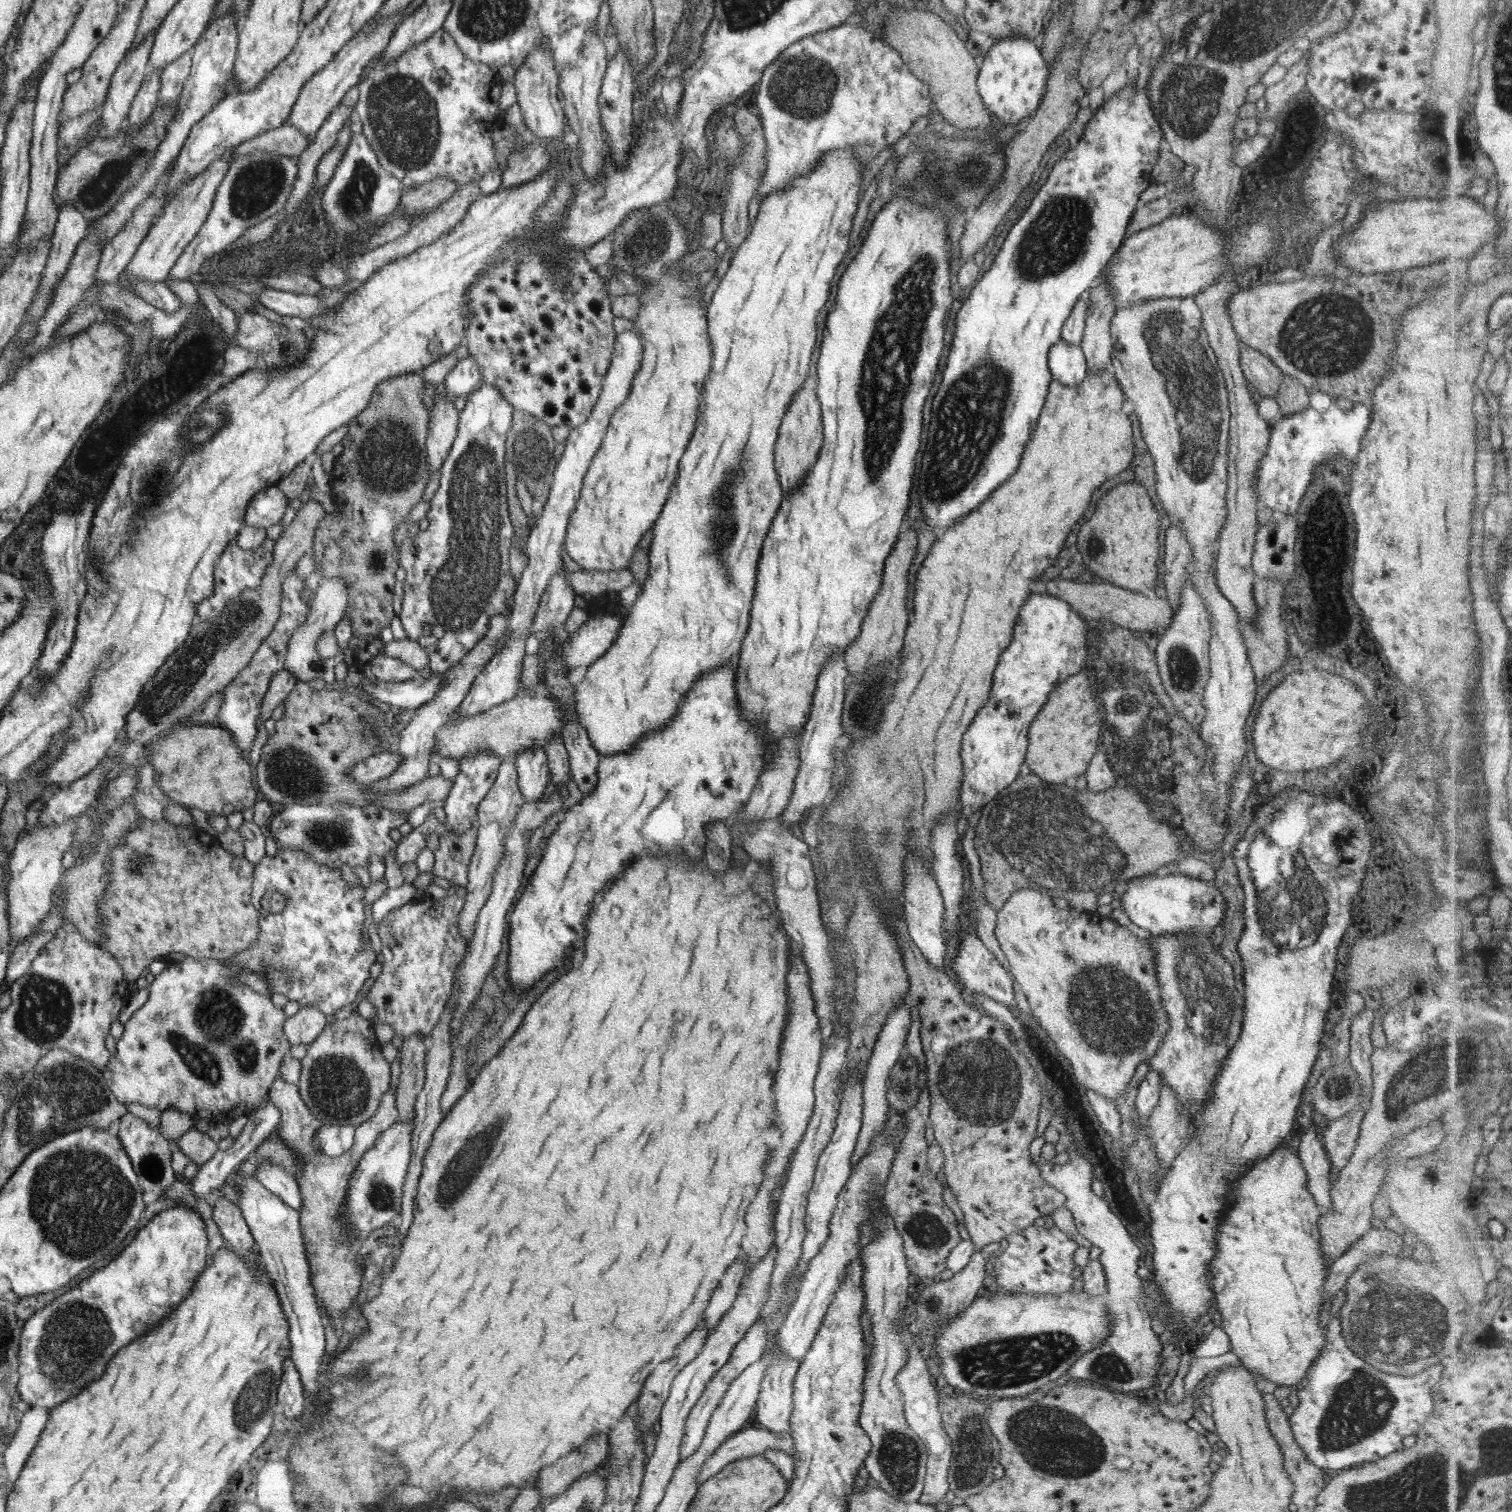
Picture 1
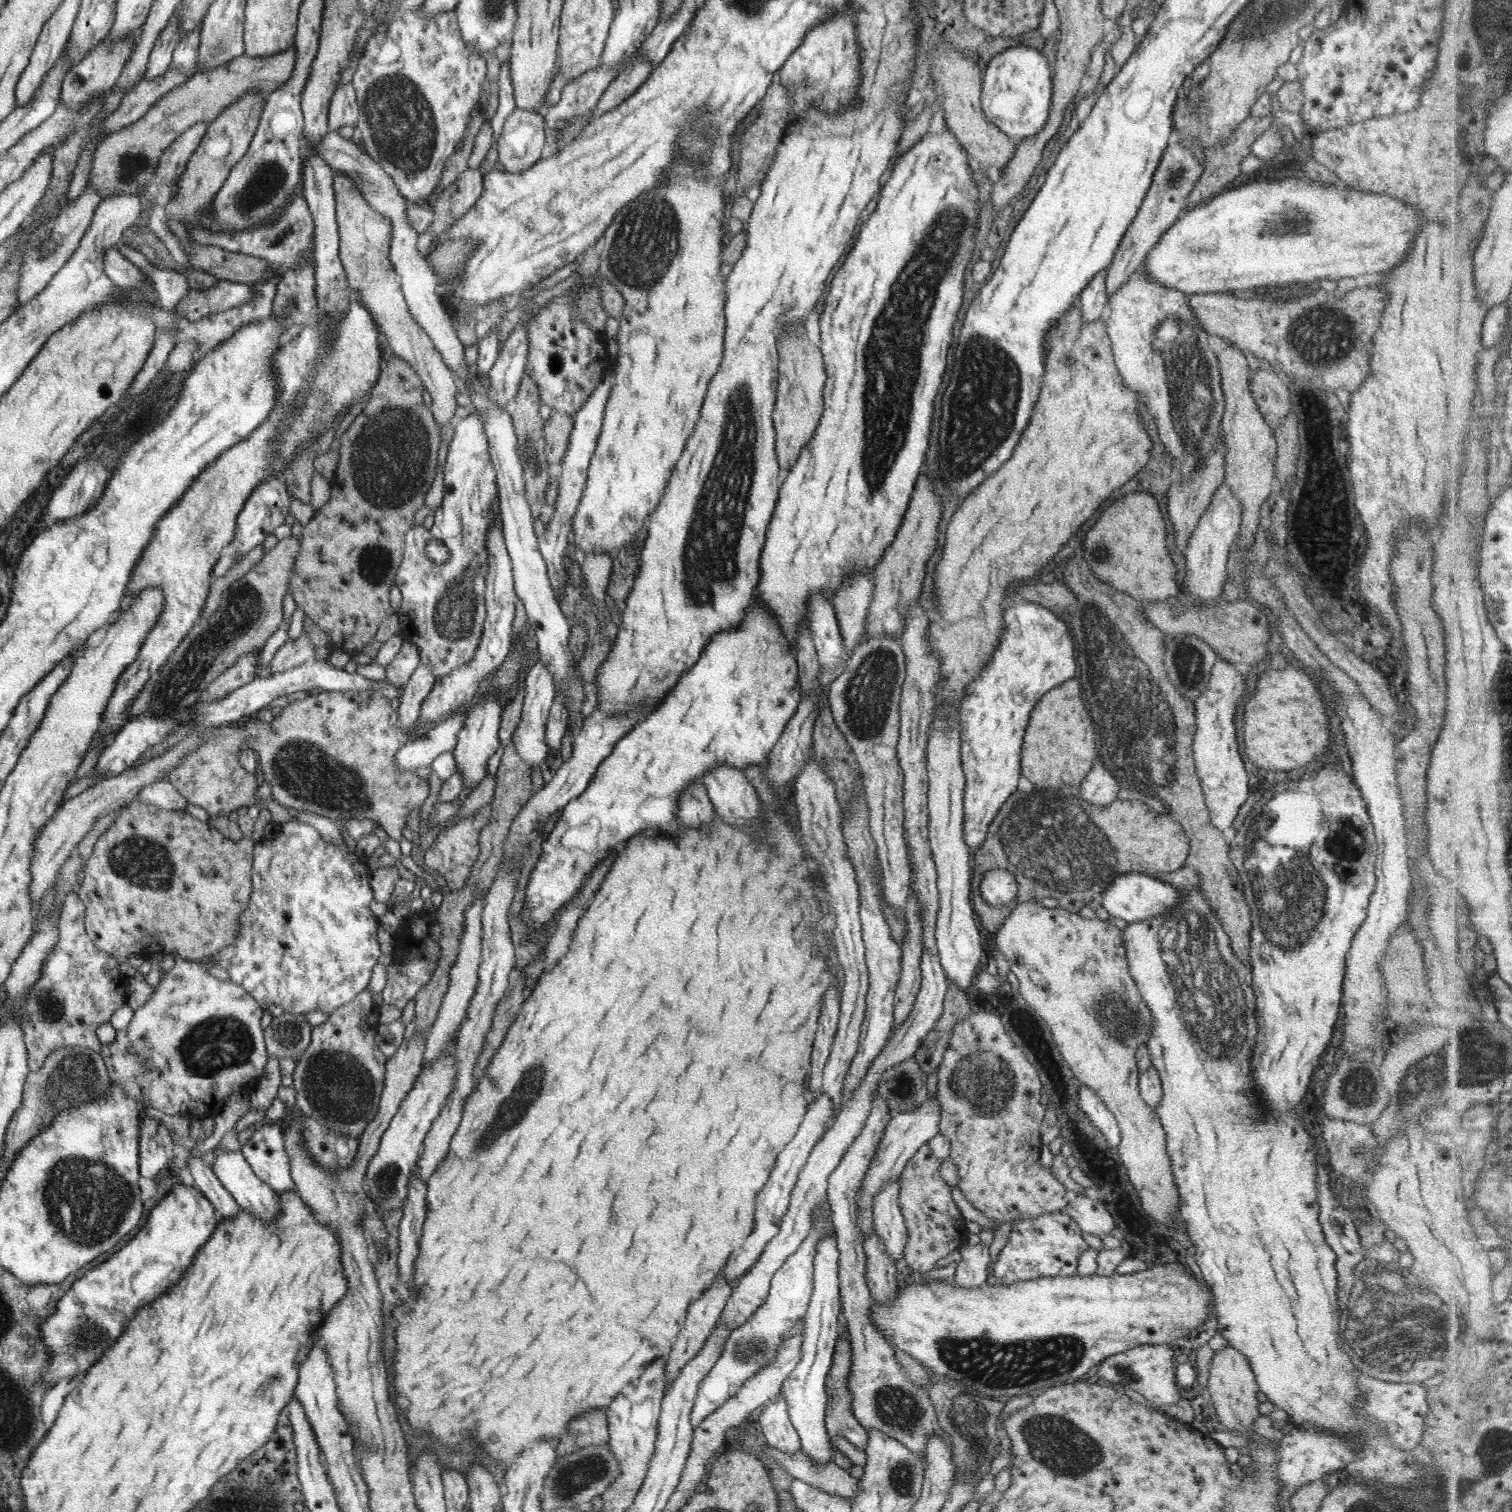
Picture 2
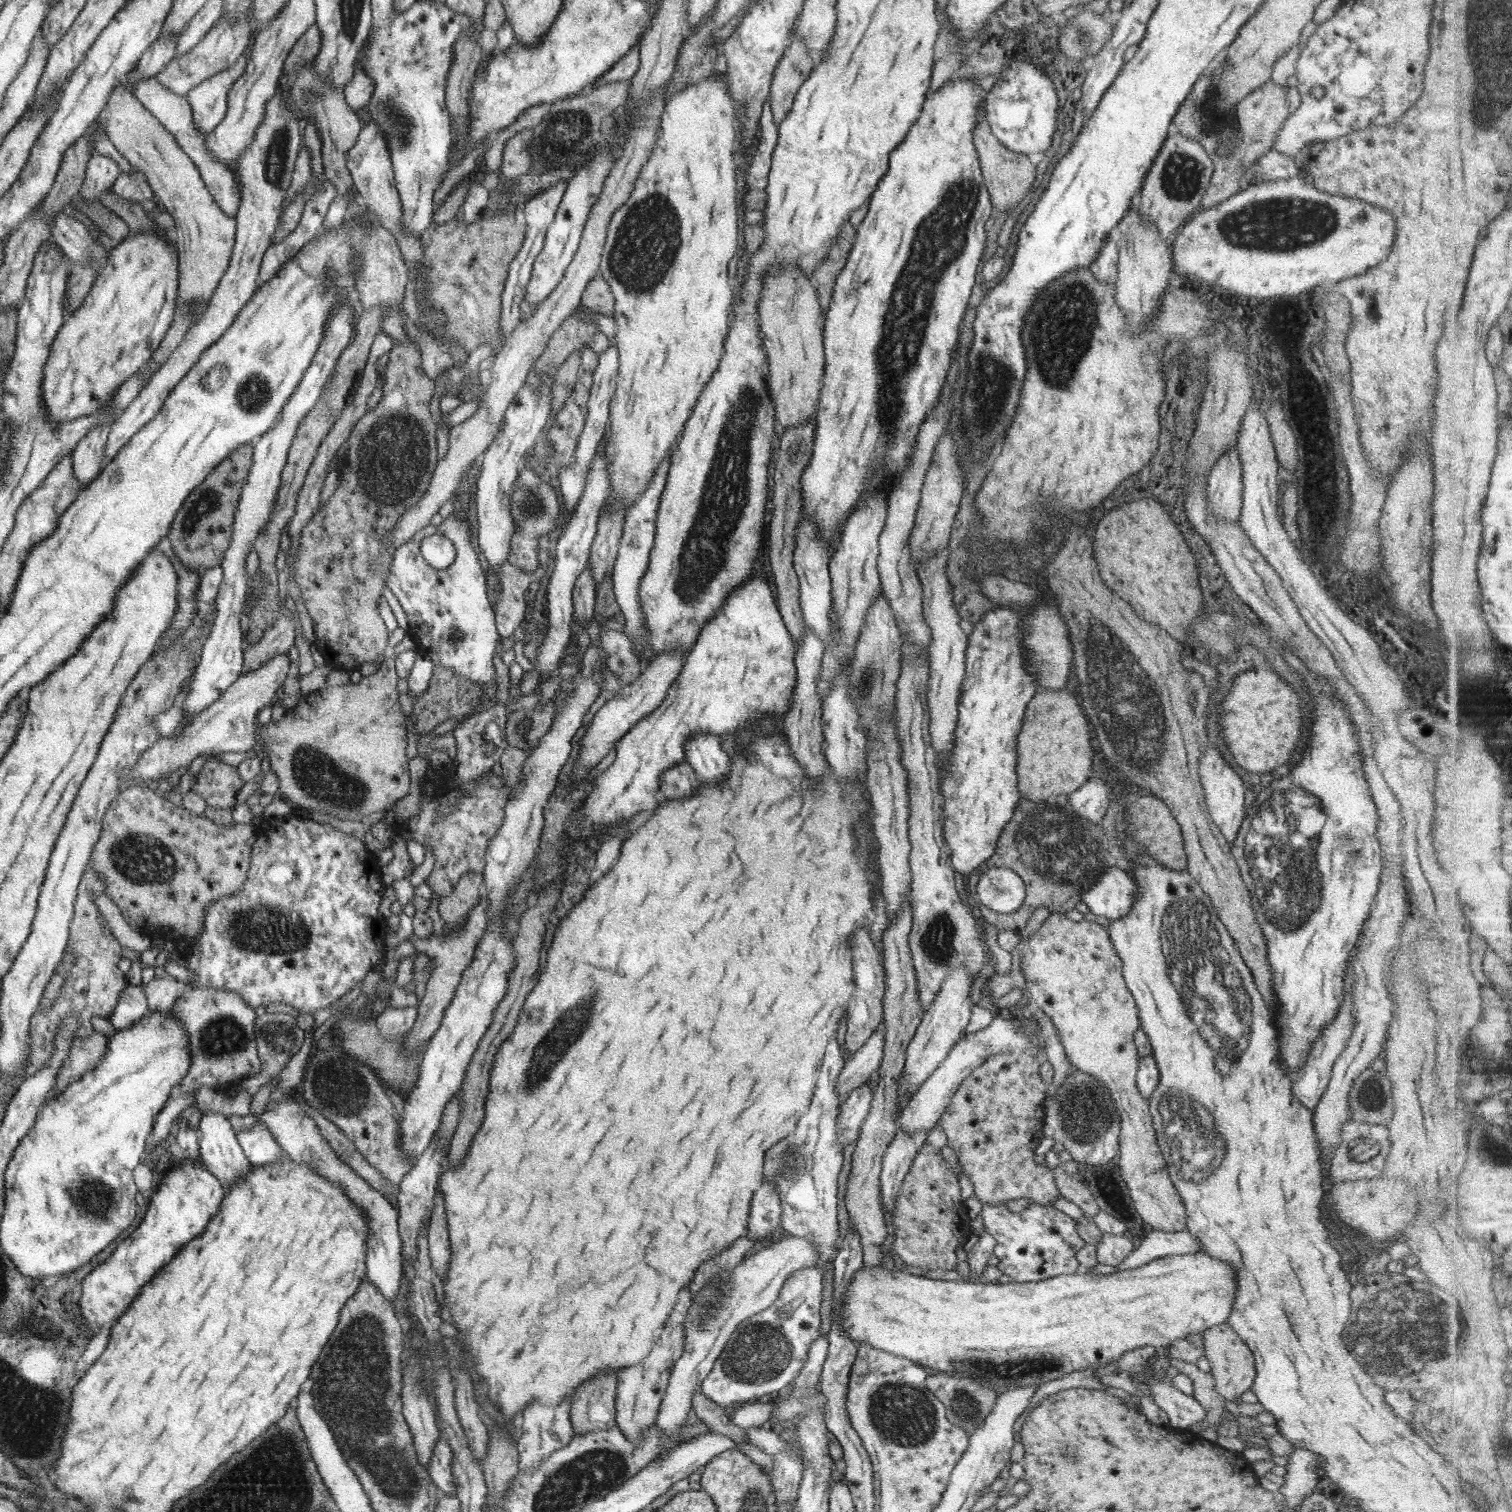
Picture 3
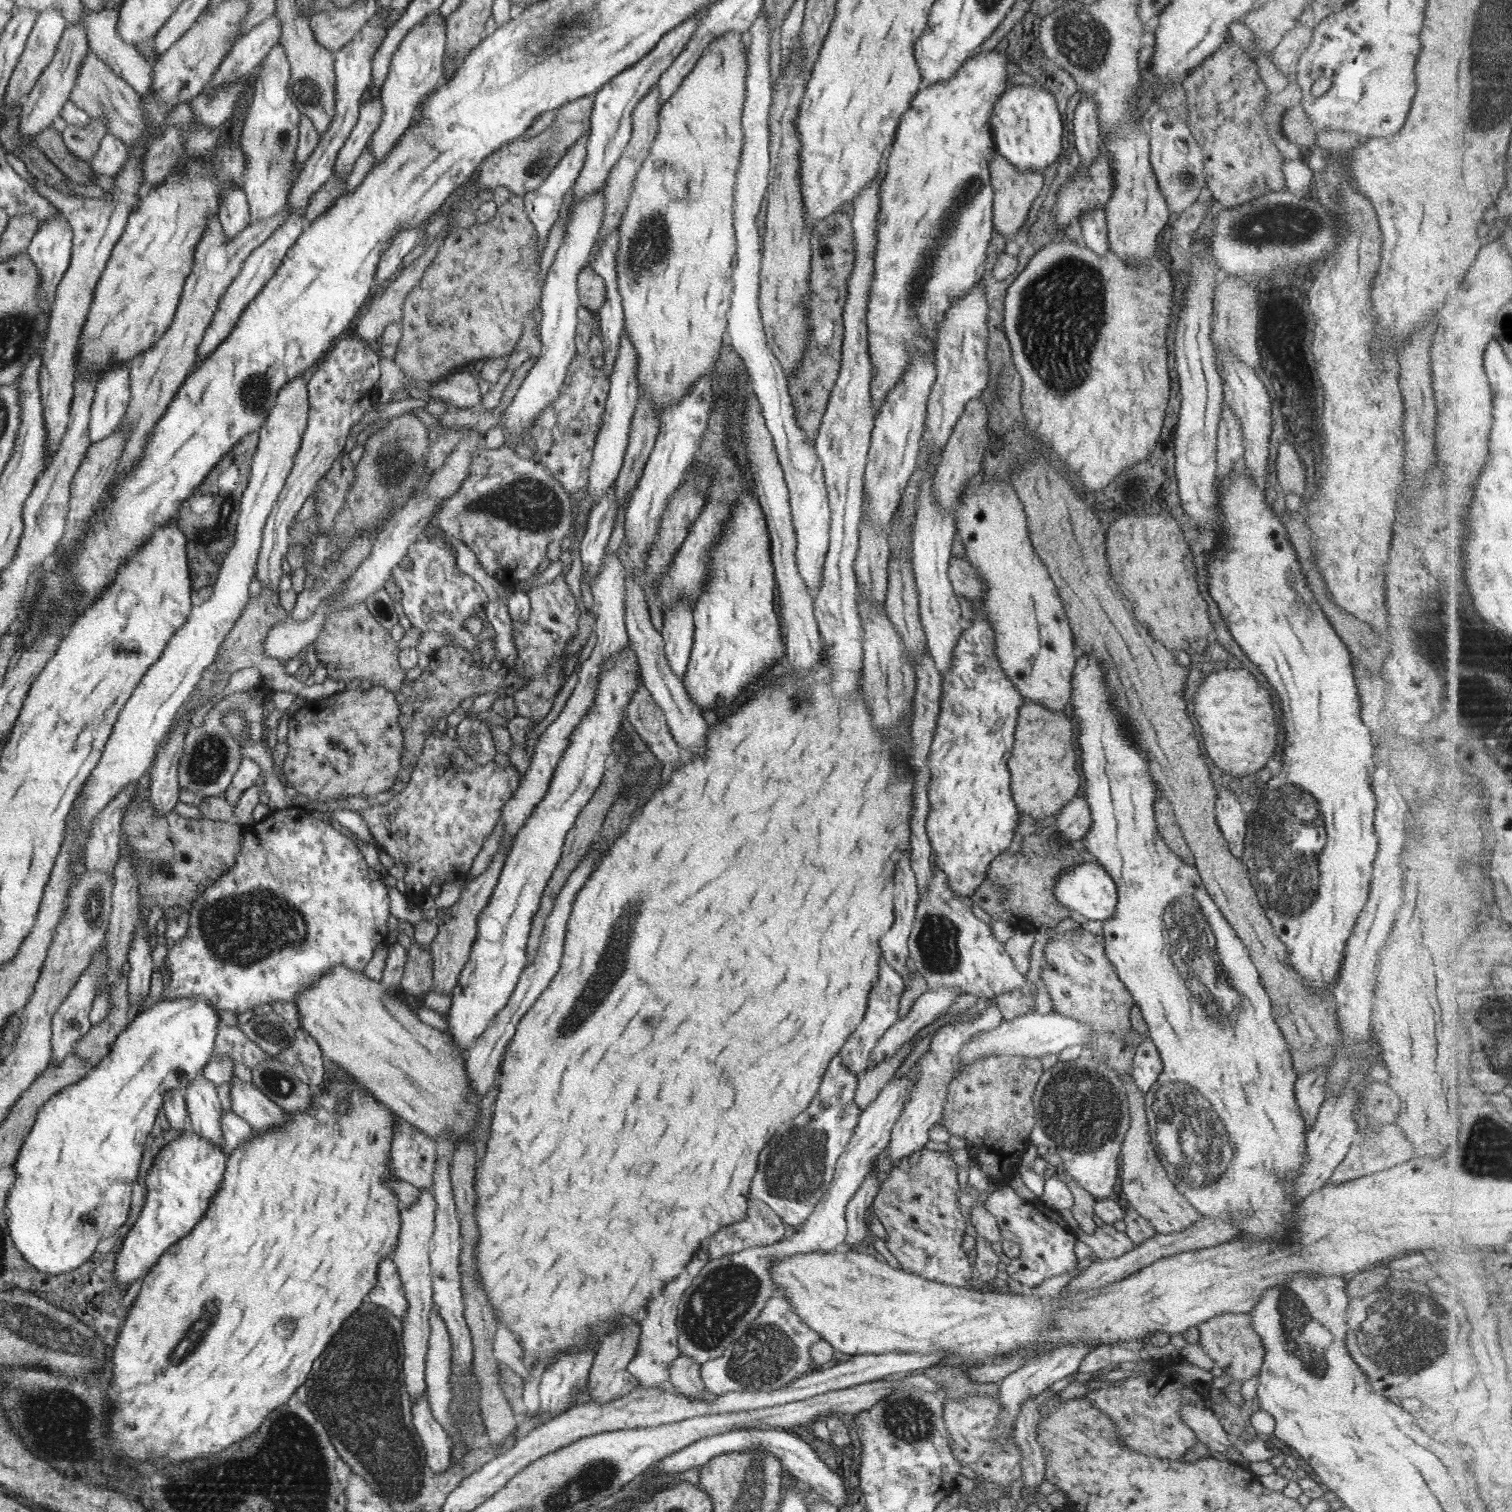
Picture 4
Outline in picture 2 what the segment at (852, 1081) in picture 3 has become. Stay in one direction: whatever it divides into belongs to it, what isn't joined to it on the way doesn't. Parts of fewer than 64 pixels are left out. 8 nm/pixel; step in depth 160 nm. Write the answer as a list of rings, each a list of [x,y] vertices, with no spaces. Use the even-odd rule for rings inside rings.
[[[820,1093],[813,1100],[807,1100],[806,1111],[798,1129],[790,1142],[777,1154],[765,1184],[757,1192],[754,1205],[752,1206],[754,1208],[754,1221],[751,1232],[745,1237],[739,1248],[731,1252],[721,1270],[726,1280],[735,1280],[735,1278],[744,1274],[745,1270],[750,1268],[757,1260],[767,1242],[778,1233],[782,1216],[788,1209],[790,1192],[794,1187],[799,1169],[803,1167],[813,1146],[827,1130],[827,1126],[829,1126],[830,1116],[834,1108],[832,1108],[832,1102],[828,1098],[825,1093]]]

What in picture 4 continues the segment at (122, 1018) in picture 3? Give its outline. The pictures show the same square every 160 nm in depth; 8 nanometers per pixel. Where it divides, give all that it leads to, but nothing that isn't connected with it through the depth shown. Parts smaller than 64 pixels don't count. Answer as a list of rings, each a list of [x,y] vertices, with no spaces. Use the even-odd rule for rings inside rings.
[[[287,806],[283,809],[272,810],[263,820],[251,823],[244,827],[244,838],[241,843],[239,854],[236,855],[234,865],[224,872],[215,883],[210,884],[199,895],[199,916],[189,918],[189,928],[179,941],[175,941],[171,949],[166,950],[164,965],[159,972],[169,972],[169,983],[164,992],[164,999],[179,999],[180,997],[204,996],[211,1000],[218,1010],[227,1010],[235,1015],[242,1014],[246,1010],[258,1007],[259,1004],[267,1004],[274,1000],[284,1000],[294,1002],[298,992],[304,991],[312,985],[320,976],[323,976],[332,966],[344,964],[352,970],[362,971],[363,966],[369,962],[375,950],[375,942],[379,944],[383,940],[383,934],[377,930],[375,918],[377,920],[387,920],[387,890],[383,886],[381,876],[369,868],[361,856],[361,852],[355,848],[355,843],[351,839],[345,838],[341,832],[333,830],[328,822],[323,822],[311,817],[310,813],[303,807]]]

